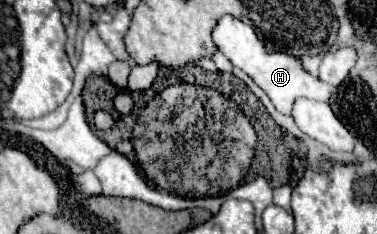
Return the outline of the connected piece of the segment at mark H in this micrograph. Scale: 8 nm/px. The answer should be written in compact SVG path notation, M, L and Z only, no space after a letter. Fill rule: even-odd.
M223 16L219 20L219 24L213 30L213 42L237 68L241 68L249 78L255 80L255 84L271 98L273 106L281 114L291 114L293 102L297 98L311 98L317 102L327 102L331 96L329 84L307 74L301 68L301 60L291 58L289 54L283 54L283 52L267 52L265 42L257 38L255 30L233 16Z

